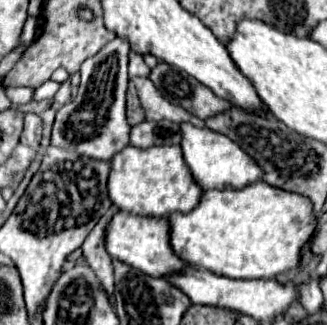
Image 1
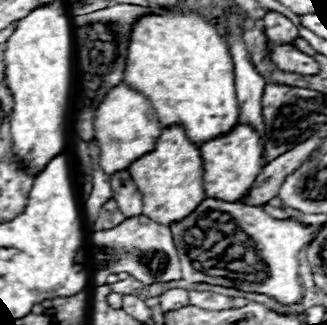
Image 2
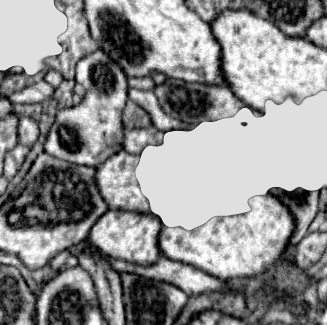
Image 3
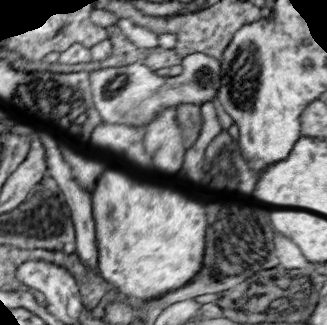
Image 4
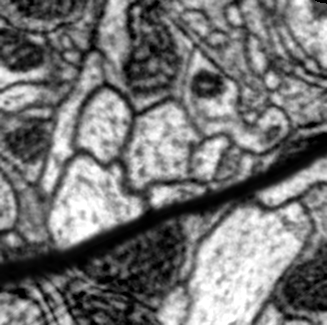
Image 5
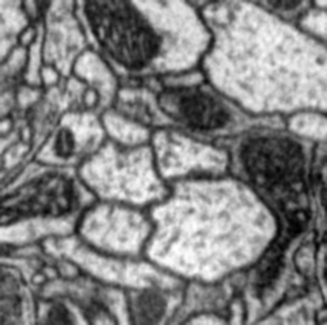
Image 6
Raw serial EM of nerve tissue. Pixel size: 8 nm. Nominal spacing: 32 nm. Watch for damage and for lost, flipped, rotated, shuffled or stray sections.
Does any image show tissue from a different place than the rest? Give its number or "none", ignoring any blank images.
none

